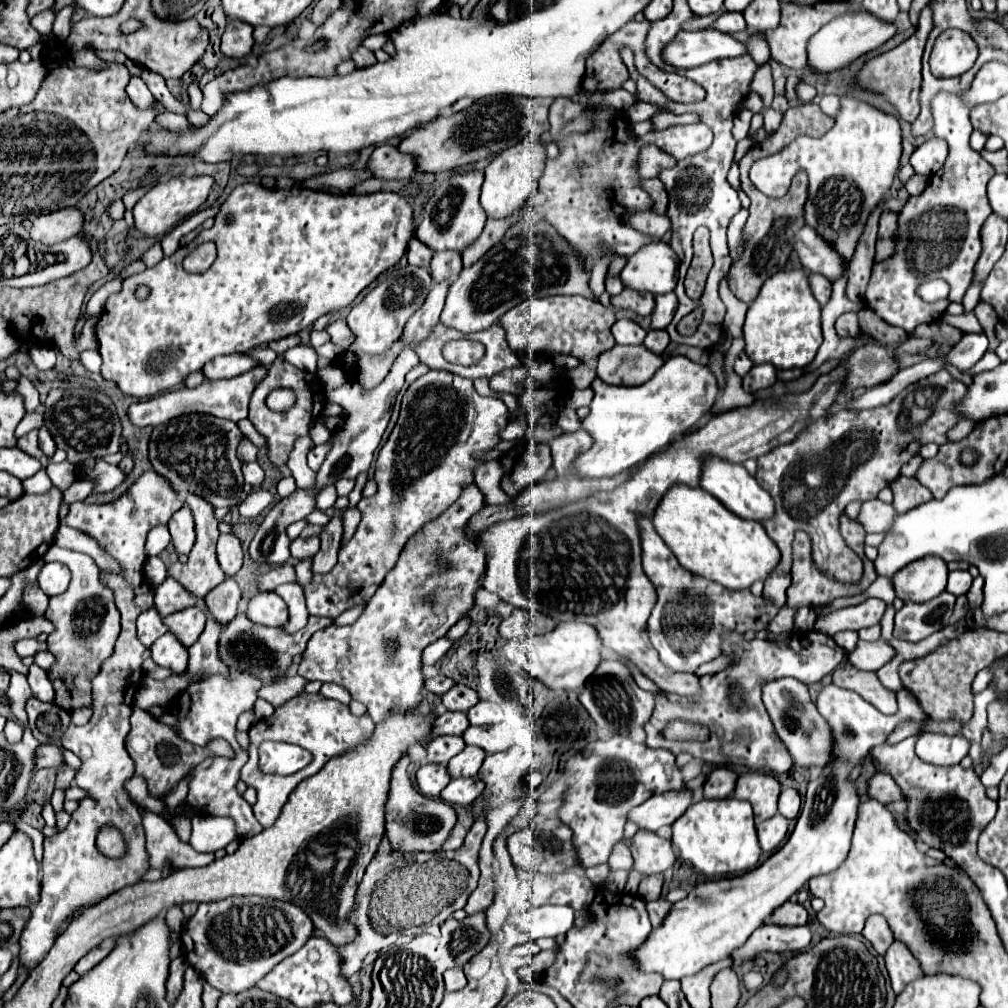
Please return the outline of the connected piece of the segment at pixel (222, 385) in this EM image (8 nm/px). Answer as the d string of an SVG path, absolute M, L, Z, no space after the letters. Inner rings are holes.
M258 365L258 367L252 367L250 371L238 375L238 377L232 377L232 379L218 379L218 381L208 381L208 383L202 383L194 389L176 389L176 391L170 391L170 393L162 393L162 395L156 395L148 401L136 401L134 405L130 405L130 421L138 427L146 427L146 425L162 425L178 415L186 415L186 413L210 413L214 417L220 417L220 419L230 419L230 421L240 421L248 415L248 399L254 391L254 387L266 377L266 365Z

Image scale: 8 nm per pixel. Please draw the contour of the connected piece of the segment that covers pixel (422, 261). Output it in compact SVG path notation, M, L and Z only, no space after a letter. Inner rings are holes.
M412 239L410 247L408 247L408 263L410 265L416 265L416 267L428 267L430 265L430 259L432 259L432 249L424 243L420 243L418 239Z

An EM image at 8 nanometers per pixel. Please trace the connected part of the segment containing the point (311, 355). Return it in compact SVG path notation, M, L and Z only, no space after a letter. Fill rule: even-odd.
M299 345L286 351L283 354L284 360L288 361L299 369L314 373L317 367L317 354L312 347Z

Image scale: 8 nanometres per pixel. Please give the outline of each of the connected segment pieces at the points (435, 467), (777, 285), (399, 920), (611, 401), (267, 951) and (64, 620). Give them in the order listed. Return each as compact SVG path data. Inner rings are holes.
M428 371L418 377L402 397L402 409L394 431L378 453L374 479L378 483L376 495L370 499L360 499L358 509L362 513L362 521L354 533L354 537L340 549L336 567L326 575L314 575L312 583L304 587L308 613L338 617L342 611L370 599L374 591L382 585L388 571L398 561L398 555L406 541L428 521L436 519L444 513L462 491L474 483L476 469L484 463L476 455L482 451L492 451L502 441L500 431L508 425L510 413L502 399L498 397L482 397L476 393L470 379L452 375L448 371Z
M782 269L774 273L762 285L760 295L748 307L744 323L746 355L756 363L744 381L748 393L768 389L776 383L776 369L806 367L814 361L818 347L822 345L822 319L820 305L812 295L808 273L804 269ZM770 363L774 367L770 367Z
M482 813L472 829L468 831L464 845L456 851L438 853L394 853L376 855L368 865L362 883L358 885L356 905L352 911L352 923L358 929L358 939L340 947L342 955L342 975L350 977L362 967L362 959L382 949L390 947L396 937L412 925L422 925L440 915L446 907L460 899L460 909L466 905L468 895L476 889L478 881L478 851L486 835L488 823L486 813Z
M674 355L644 385L624 387L594 379L592 391L594 399L590 403L590 413L582 425L592 435L594 445L590 451L582 453L574 465L582 477L598 479L614 477L634 467L684 435L702 417L710 415L720 389L716 375L706 373L706 365L694 363L684 355Z
M252 895L252 897L228 897L214 903L202 903L196 915L188 919L180 939L182 939L186 959L190 961L194 969L198 969L204 975L206 983L210 983L214 989L222 993L242 993L254 987L282 959L296 953L302 947L302 943L308 941L312 931L314 931L314 925L300 907L286 901Z
M52 545L44 559L62 561L72 573L68 591L52 597L44 613L44 617L54 625L54 631L46 641L48 651L56 657L56 663L48 669L48 679L56 691L54 705L64 711L76 711L84 707L92 709L92 679L102 669L102 661L114 653L114 643L120 633L120 613L114 605L112 591L102 587L98 577L100 571L92 557Z

